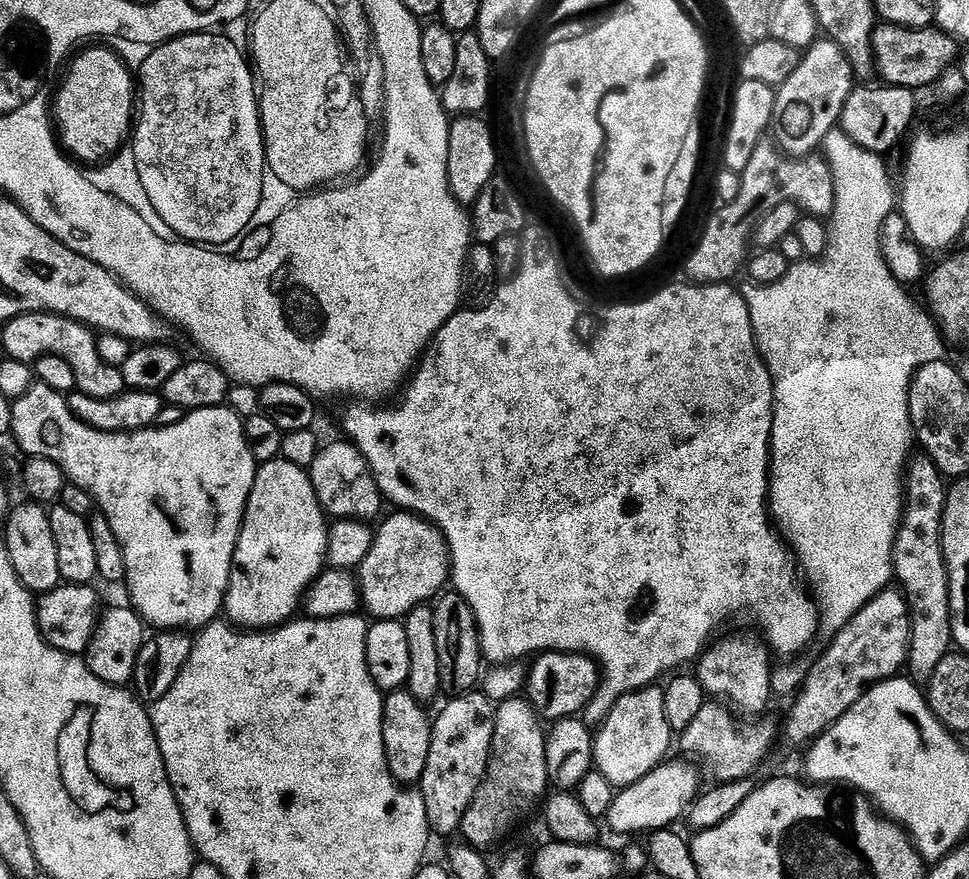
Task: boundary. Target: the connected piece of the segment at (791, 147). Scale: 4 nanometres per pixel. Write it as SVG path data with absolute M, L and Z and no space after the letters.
M820 38L808 45L806 51L801 55L800 65L786 78L786 82L780 85L776 92L776 110L774 113L775 139L779 147L783 149L789 157L804 158L823 145L826 134L837 127L840 122L840 115L846 106L846 98L852 93L854 87L854 73L851 62L847 60L846 54L835 44L832 39Z

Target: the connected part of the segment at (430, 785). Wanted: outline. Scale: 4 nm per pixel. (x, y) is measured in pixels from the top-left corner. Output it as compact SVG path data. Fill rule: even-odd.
M483 691L456 694L449 700L452 701L440 713L435 713L430 758L426 758L424 777L418 782L418 791L426 802L428 822L437 837L459 833L463 815L487 773L494 738L496 709Z

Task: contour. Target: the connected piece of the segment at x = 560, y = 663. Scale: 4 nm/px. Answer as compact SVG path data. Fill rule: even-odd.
M546 652L532 662L532 672L530 668L526 676L526 699L541 721L579 717L591 704L598 687L598 665L592 657L574 652Z

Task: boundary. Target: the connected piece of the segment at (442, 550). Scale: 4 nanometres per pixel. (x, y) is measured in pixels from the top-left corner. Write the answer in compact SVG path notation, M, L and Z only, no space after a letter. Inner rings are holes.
M396 510L393 513L380 529L375 529L370 554L366 554L358 569L358 600L362 608L365 608L363 611L373 621L400 620L416 608L427 605L441 591L439 588L444 583L447 585L450 580L448 543L444 541L439 528L435 524L429 524L423 516L403 510Z

